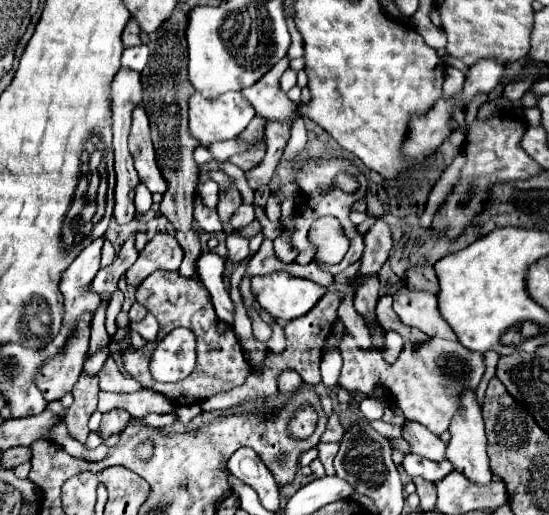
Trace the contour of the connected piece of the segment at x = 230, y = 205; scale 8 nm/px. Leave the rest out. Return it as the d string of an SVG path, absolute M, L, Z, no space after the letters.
M229 186L229 188L223 188L219 190L219 204L217 204L217 214L219 214L219 220L223 222L225 226L225 234L233 232L233 228L229 226L229 218L233 216L233 212L241 206L241 194L235 186Z

